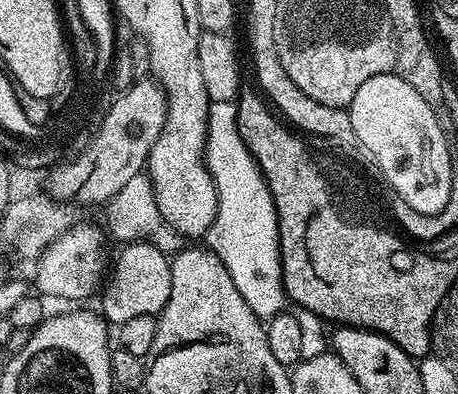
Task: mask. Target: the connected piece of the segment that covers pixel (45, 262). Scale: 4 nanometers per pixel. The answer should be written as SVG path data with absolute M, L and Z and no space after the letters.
M76 223L69 227L36 261L37 292L48 299L62 297L66 301L80 301L94 291L96 293L101 288L108 267L104 239L106 240L105 232L94 225Z

